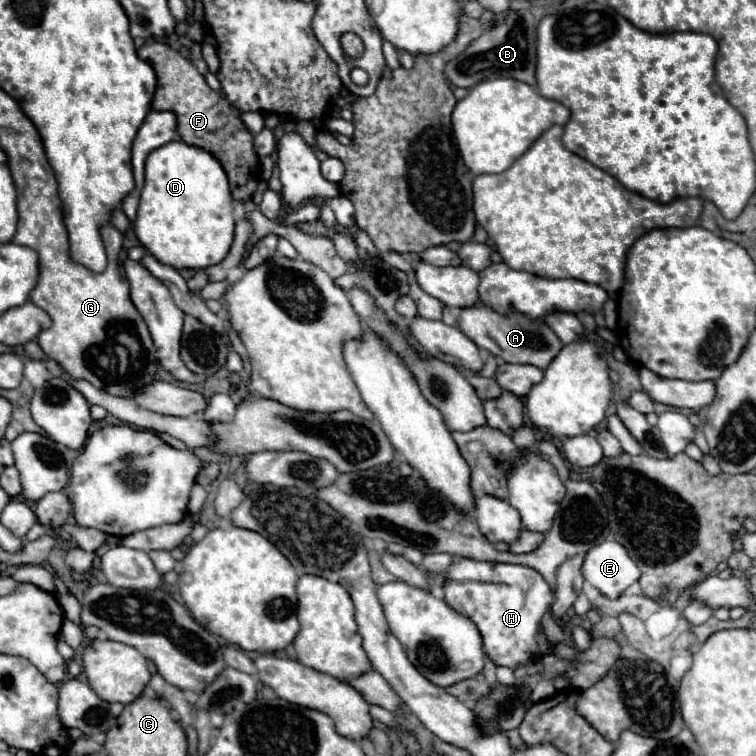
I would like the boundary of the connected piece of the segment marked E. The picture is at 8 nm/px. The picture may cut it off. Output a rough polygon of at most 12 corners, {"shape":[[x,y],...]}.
{"shape":[[616,540],[588,550],[586,582],[618,598],[640,578]]}

